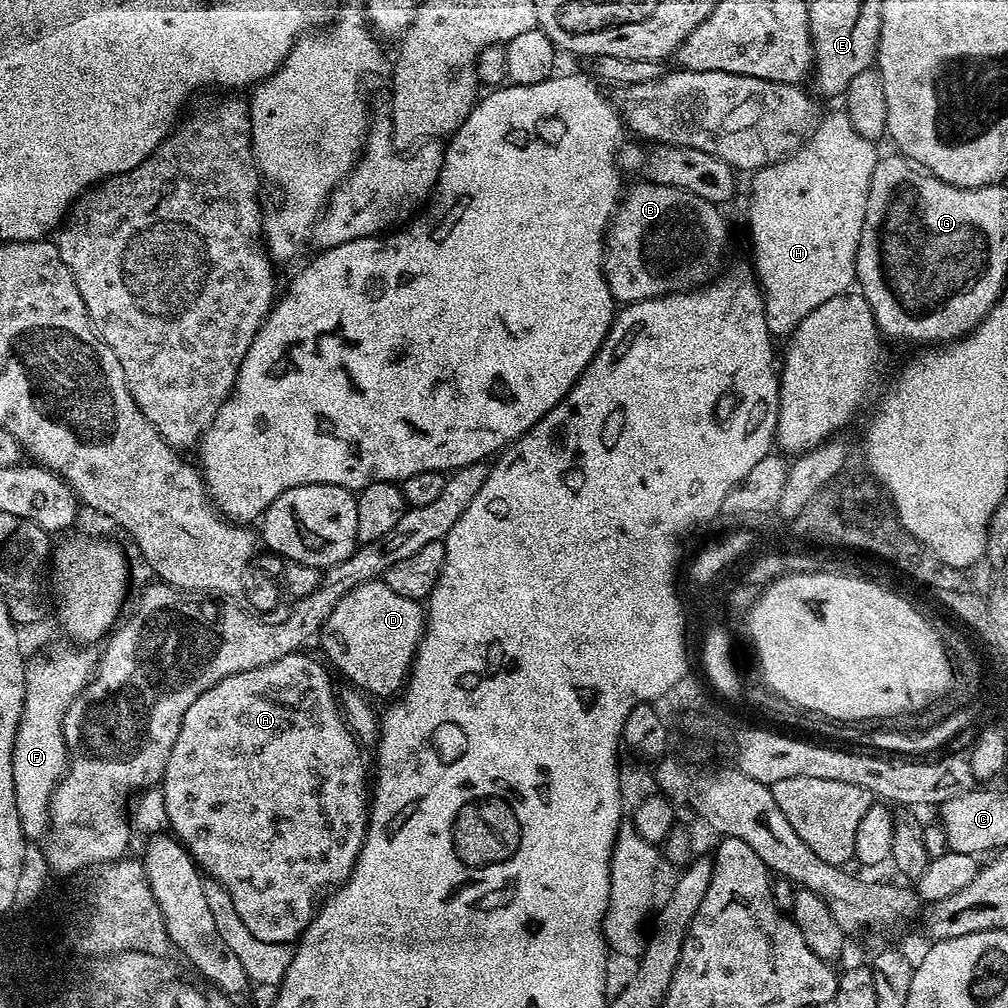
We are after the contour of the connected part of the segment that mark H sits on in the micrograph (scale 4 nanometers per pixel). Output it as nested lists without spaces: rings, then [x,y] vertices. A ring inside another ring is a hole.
[[[839,111],[830,113],[821,124],[819,121],[811,129],[810,135],[805,139],[804,143],[795,152],[790,153],[789,156],[784,157],[776,164],[759,169],[753,175],[756,177],[752,180],[752,201],[748,204],[748,228],[752,231],[752,256],[756,259],[756,272],[760,275],[758,284],[762,289],[764,314],[768,317],[769,329],[776,334],[779,334],[779,332],[791,334],[795,328],[800,327],[803,320],[808,319],[810,313],[818,310],[818,306],[830,302],[830,298],[845,295],[851,289],[848,287],[853,287],[856,279],[858,242],[862,234],[862,222],[866,218],[866,198],[870,190],[870,178],[876,169],[878,153],[876,153],[877,145],[873,141],[867,140],[862,134],[858,134],[858,130],[854,130],[847,111]]]

